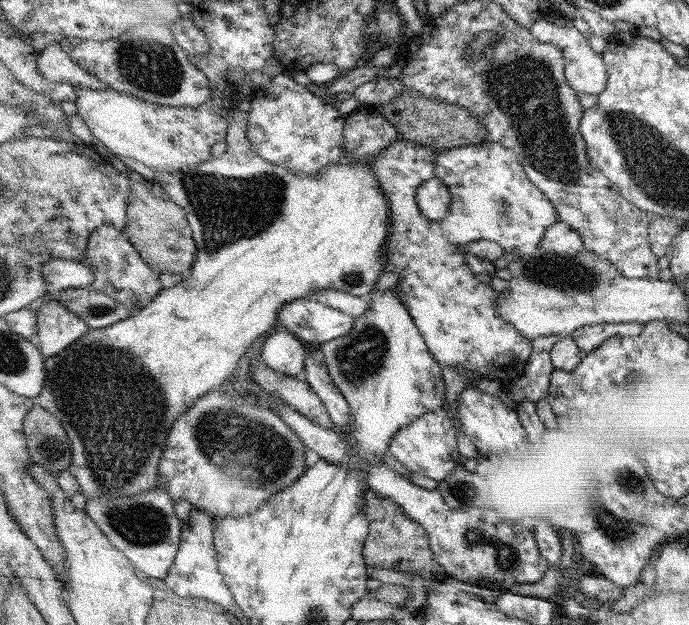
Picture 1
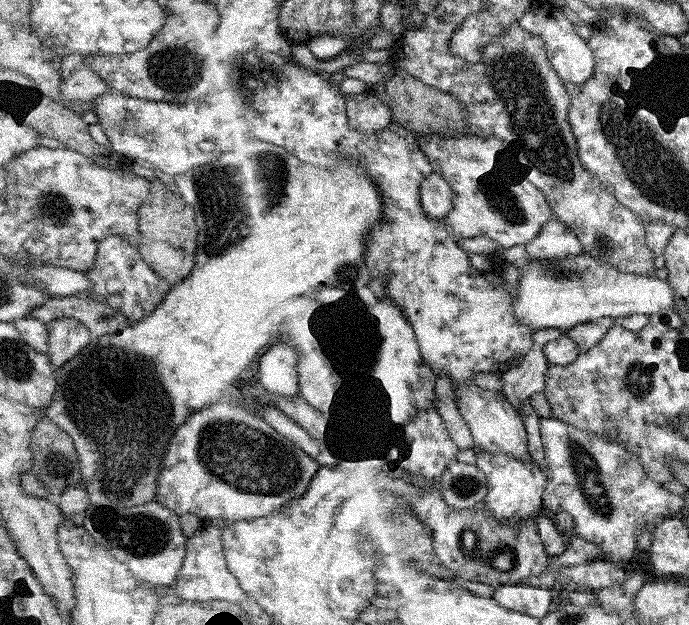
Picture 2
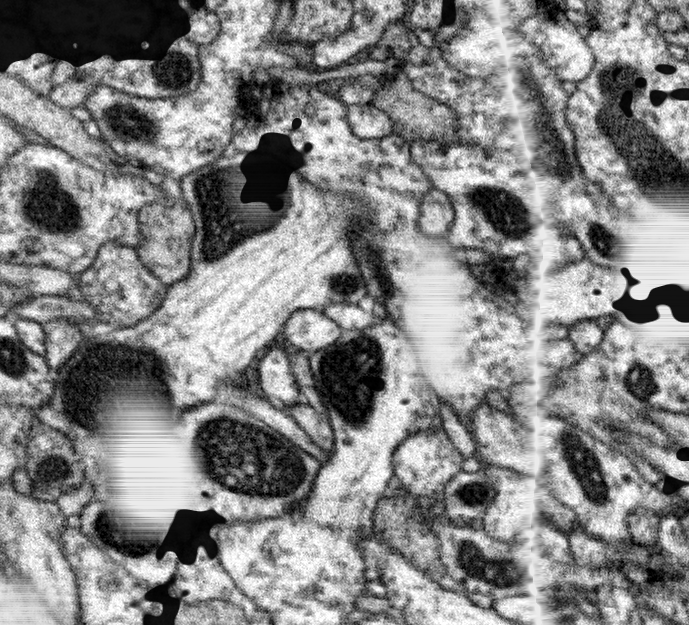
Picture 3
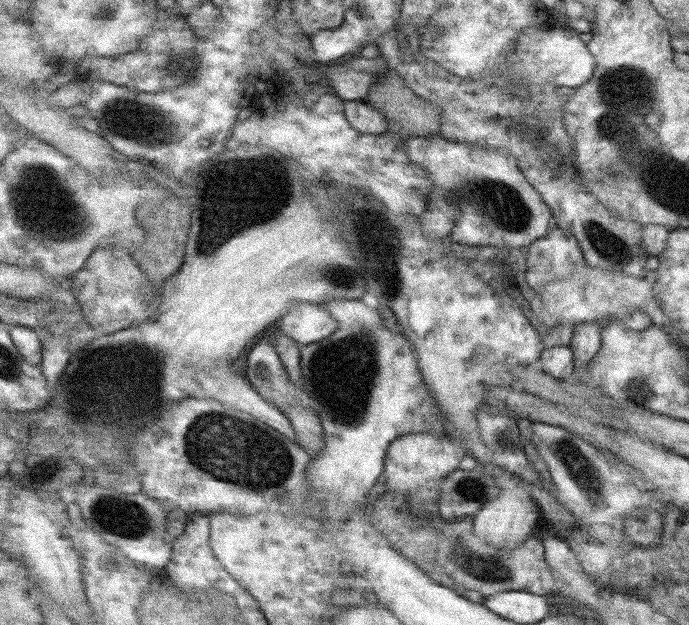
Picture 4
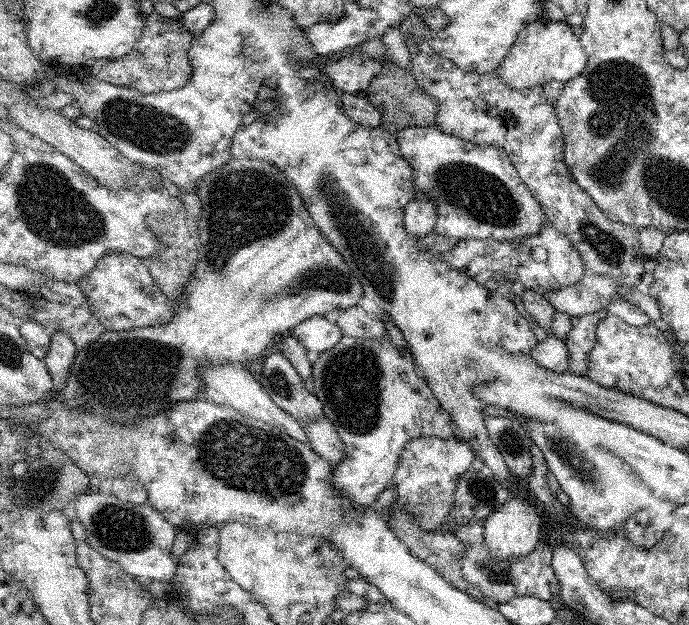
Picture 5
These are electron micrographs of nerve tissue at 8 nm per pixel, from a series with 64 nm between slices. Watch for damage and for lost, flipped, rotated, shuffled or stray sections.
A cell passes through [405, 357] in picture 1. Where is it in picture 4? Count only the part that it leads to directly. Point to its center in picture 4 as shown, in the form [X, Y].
[364, 382]

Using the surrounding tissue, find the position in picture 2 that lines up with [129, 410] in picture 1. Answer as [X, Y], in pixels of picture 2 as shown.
[137, 423]

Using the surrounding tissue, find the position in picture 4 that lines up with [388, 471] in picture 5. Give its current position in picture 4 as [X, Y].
[375, 467]

